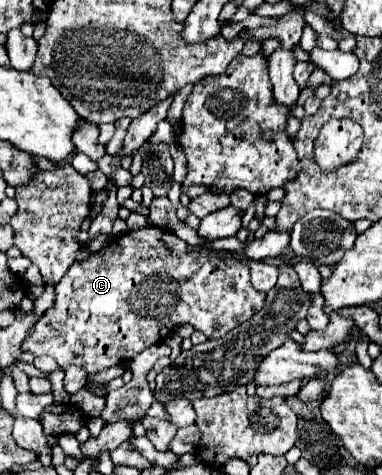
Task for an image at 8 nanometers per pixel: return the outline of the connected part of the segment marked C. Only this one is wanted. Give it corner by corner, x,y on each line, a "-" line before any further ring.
144,227
112,239
106,249
102,247
98,253
92,253
90,259
74,263
56,285
54,305
42,315
20,347
36,357
50,355
62,369
76,365
92,375
136,357
140,351
160,343
174,327
184,323
190,323
208,339
224,337
228,331
258,313
264,307
264,299
266,293
256,291
250,283
248,265
232,259
230,253
224,253
224,257
188,253
188,243
178,239
174,233
160,227

